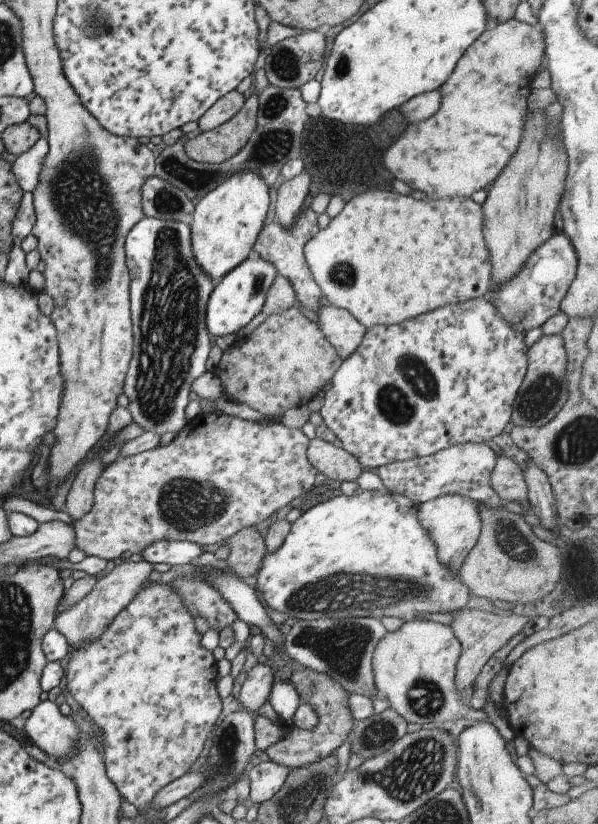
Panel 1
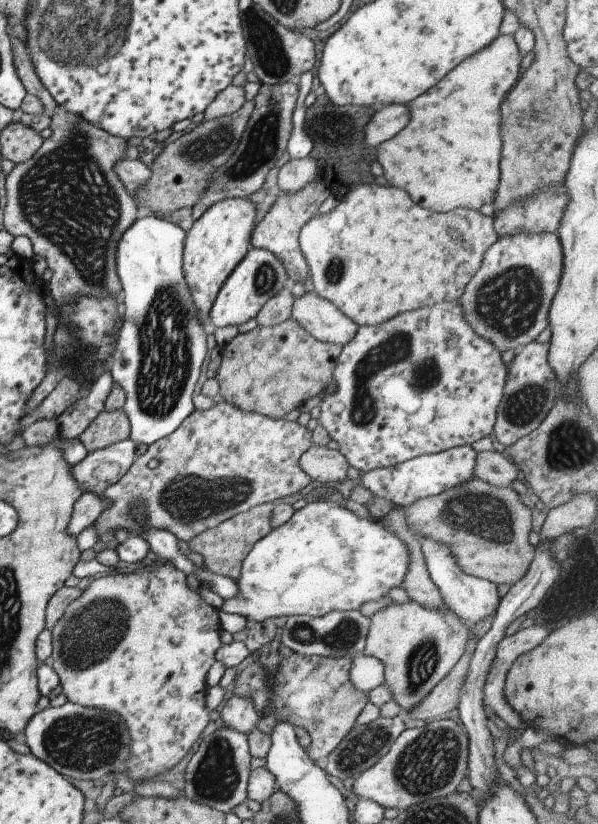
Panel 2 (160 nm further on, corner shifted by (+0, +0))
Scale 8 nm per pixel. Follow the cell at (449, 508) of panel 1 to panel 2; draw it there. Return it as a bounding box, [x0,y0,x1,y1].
[417,537,500,627]

